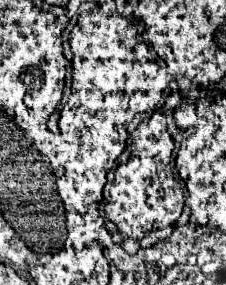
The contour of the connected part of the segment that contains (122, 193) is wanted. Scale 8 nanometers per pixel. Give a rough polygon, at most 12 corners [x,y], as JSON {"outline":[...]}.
{"outline":[[165,114],[141,166],[116,165],[105,219],[125,239],[175,225],[185,206]]}

